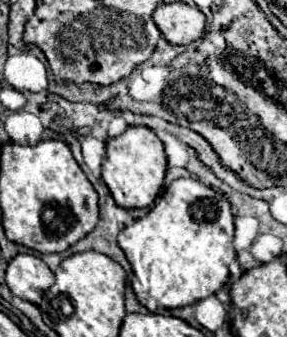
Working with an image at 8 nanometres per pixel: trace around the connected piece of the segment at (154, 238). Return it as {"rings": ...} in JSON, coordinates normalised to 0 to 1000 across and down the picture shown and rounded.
{"rings":[[[624,528],[575,558],[512,641],[415,688],[408,724],[470,807],[463,861],[498,908],[519,920],[659,908],[770,861],[798,825],[798,783],[819,772],[805,611],[770,564]]]}

